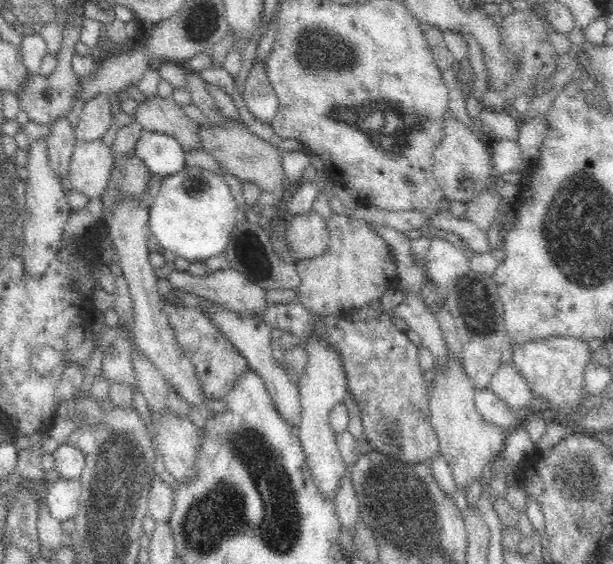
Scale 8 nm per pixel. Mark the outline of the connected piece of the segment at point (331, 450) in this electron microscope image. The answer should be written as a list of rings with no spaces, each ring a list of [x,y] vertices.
[[[310,318],[311,325],[306,338],[299,343],[305,350],[307,363],[303,375],[298,377],[297,382],[302,407],[298,438],[315,489],[323,499],[335,504],[341,481],[345,479],[345,473],[348,471],[349,455],[337,443],[338,440],[331,433],[326,419],[331,407],[337,402],[343,402],[347,395],[348,374],[341,348],[335,342],[331,342],[327,334],[319,330],[318,323],[314,323],[314,319]]]

